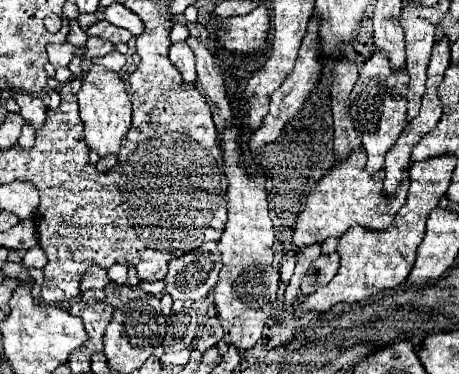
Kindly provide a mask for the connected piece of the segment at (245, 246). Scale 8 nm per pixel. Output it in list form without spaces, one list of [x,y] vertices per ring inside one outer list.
[[[224,134],[220,142],[224,170],[228,178],[228,222],[224,234],[218,242],[218,250],[222,252],[222,270],[220,280],[214,286],[216,294],[216,312],[224,326],[224,344],[234,346],[238,352],[250,350],[262,336],[262,328],[272,314],[272,298],[278,296],[280,288],[280,274],[278,262],[286,254],[280,248],[276,238],[276,226],[270,218],[270,202],[266,190],[266,176],[254,174],[248,176],[238,166],[238,146],[236,134]]]

